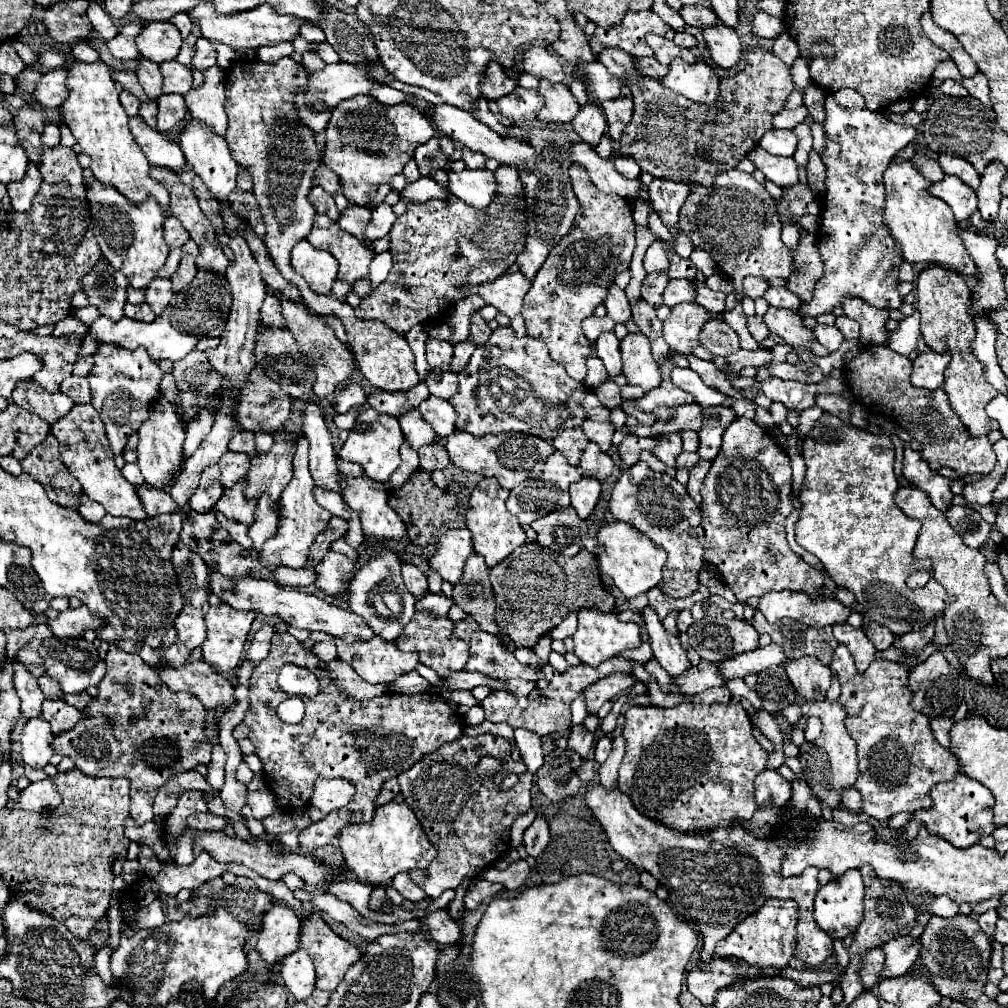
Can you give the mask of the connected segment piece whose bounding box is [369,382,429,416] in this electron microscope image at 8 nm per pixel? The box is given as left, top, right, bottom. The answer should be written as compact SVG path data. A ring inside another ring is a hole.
M419 382L407 392L375 392L369 394L369 406L375 408L377 412L387 412L391 416L401 416L407 412L407 408L417 408L421 400L429 396L429 388L425 382Z

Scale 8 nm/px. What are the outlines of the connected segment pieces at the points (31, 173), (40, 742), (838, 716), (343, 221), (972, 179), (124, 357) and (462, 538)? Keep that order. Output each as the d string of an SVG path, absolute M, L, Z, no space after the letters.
M29 164L27 168L27 176L21 182L15 184L7 184L7 192L13 204L15 212L27 212L33 204L35 194L39 192L41 186L41 172L37 170L35 164Z
M31 718L21 734L21 756L31 768L45 768L53 756L53 732L43 718Z
M817 700L817 702L805 702L801 706L803 716L817 716L823 722L821 736L815 742L803 742L799 746L799 762L803 766L805 778L817 798L821 798L829 808L839 808L843 792L851 788L857 780L857 758L855 758L855 740L847 734L845 730L845 710L841 708L839 702L827 702L827 700Z
M349 204L339 216L339 226L343 230L351 232L353 236L357 236L359 240L363 240L363 228L367 226L369 218L371 218L371 210L369 208L359 208L355 204Z
M941 154L939 164L941 164L945 174L953 174L953 176L961 178L973 190L979 188L979 182L981 182L979 174L975 172L975 168L967 160L963 160L959 156L953 156L953 154Z
M101 344L93 360L95 360L93 370L87 376L91 386L91 396L93 396L91 404L99 412L107 428L111 450L117 456L123 452L129 436L147 420L151 402L159 398L159 380L163 374L157 362L151 360L147 352L143 352L143 348L125 350L125 348L111 348Z
M469 528L447 530L437 544L437 552L429 560L429 566L447 582L457 584L463 576L467 558L473 554L473 540Z

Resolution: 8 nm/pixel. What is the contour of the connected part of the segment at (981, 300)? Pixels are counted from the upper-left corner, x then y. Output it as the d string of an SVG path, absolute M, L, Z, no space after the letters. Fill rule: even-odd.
M961 230L961 240L979 270L977 272L977 278L979 278L977 300L973 302L971 314L977 316L979 312L999 310L1001 306L1007 304L1007 294L1005 294L1005 286L1003 286L1005 278L1003 278L1001 266L995 256L997 240L991 236L985 236L985 234L969 232L969 230Z

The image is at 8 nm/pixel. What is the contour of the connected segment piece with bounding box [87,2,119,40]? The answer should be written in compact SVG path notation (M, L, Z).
M91 2L89 4L89 10L87 10L87 16L95 28L95 32L103 38L103 40L111 40L119 34L117 26L113 24L111 16L107 16L107 12L97 4L97 2Z

